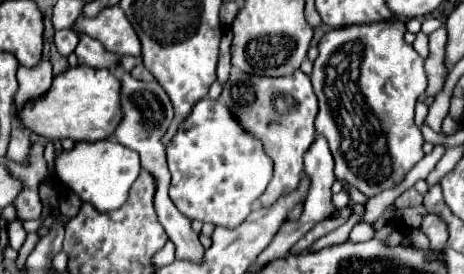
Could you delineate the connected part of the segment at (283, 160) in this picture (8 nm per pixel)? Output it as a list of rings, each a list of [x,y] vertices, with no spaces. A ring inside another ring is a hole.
[[[234,68],[224,84],[220,100],[234,112],[248,132],[264,142],[264,150],[274,160],[274,178],[260,196],[262,206],[272,206],[282,194],[288,194],[298,186],[304,172],[302,156],[310,148],[316,134],[314,118],[318,112],[318,100],[312,92],[312,84],[302,70],[296,70],[292,76],[268,78],[246,76]]]

